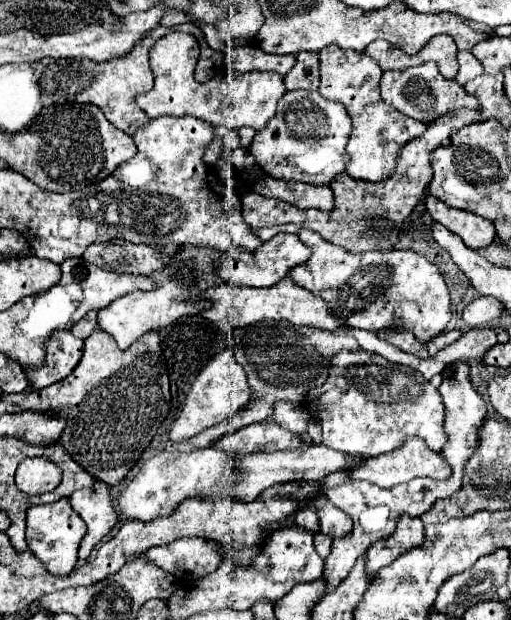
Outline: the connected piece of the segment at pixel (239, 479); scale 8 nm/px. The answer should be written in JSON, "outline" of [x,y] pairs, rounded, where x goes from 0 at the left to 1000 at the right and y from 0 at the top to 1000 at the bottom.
{"outline":[[[609,718],[601,724],[538,731],[487,731],[464,737],[452,737],[444,727],[421,721],[382,724],[374,731],[311,727],[284,744],[272,763],[233,795],[229,821],[241,837],[292,844],[303,834],[331,834],[362,805],[389,802],[429,808],[448,802],[476,811],[491,811],[519,789],[542,779],[628,776],[640,763],[656,763],[656,756],[679,756],[679,750],[703,750],[703,737],[679,737],[675,731],[652,727],[636,718]]]}

